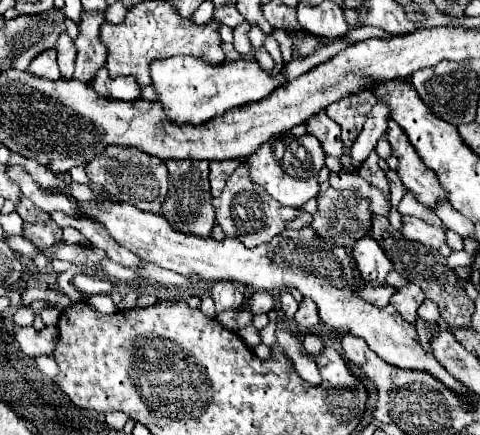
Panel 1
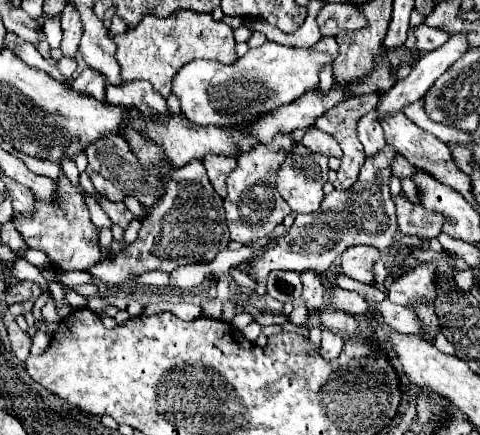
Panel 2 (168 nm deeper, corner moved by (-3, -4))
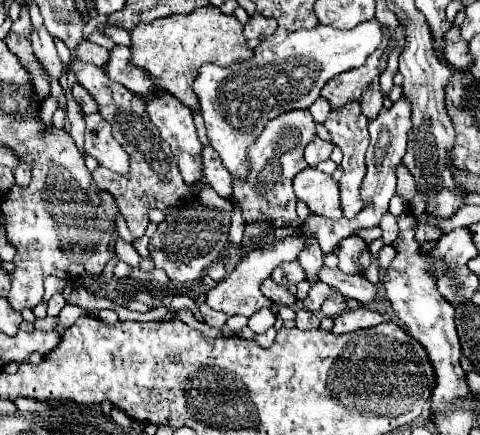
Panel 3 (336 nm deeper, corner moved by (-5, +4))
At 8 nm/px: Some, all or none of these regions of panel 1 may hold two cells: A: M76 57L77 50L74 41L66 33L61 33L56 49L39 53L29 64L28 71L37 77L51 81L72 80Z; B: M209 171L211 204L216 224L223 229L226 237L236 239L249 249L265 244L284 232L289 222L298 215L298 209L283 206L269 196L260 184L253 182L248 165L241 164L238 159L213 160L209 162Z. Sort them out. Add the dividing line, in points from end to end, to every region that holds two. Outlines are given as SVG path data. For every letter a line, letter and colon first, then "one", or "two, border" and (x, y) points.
A: two, border (56, 49), (55, 58), (61, 78)
B: two, border (240, 163), (226, 180), (220, 193), (212, 197)

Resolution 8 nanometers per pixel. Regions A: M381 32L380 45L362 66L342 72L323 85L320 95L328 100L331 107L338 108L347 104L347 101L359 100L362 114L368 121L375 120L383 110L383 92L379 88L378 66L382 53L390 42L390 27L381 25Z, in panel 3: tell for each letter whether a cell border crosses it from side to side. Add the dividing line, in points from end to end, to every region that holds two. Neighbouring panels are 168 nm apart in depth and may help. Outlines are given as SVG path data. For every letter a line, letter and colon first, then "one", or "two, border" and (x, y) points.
A: two, border (378, 79), (376, 78), (372, 82), (359, 99)

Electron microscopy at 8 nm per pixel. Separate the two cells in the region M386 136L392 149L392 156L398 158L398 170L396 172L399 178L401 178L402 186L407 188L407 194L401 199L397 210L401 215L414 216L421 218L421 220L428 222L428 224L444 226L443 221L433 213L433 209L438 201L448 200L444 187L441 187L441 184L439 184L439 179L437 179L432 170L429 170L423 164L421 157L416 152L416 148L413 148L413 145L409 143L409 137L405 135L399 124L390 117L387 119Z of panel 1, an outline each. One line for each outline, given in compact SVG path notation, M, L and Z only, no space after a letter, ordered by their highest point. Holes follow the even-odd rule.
M390 117L387 119L386 136L392 149L392 156L398 158L396 172L401 178L402 186L414 194L414 199L429 209L434 209L438 201L448 200L447 193L439 184L437 176L423 164L416 148L409 143L409 137Z
M408 191L406 193L397 206L397 210L401 215L414 216L421 218L424 222L428 222L428 224L444 226L443 221L433 213L433 209L429 209L425 204L418 203L418 201L414 199L413 193L409 193Z

